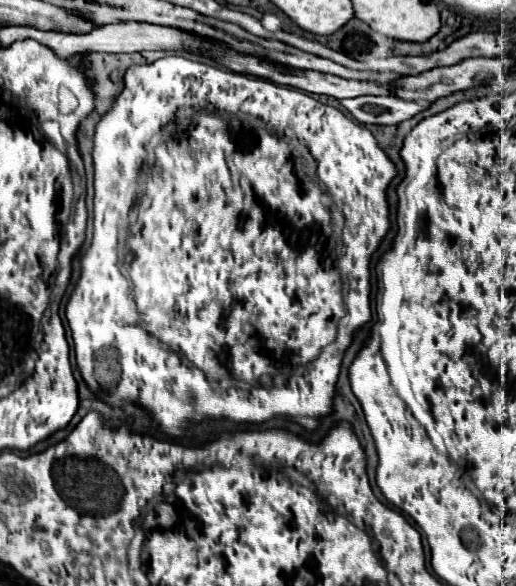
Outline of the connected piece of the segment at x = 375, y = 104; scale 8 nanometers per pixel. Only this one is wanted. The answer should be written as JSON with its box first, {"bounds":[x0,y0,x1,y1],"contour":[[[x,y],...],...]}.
{"bounds":[341,96,427,124],"contour":[[[359,96],[341,100],[341,104],[361,124],[399,124],[427,110],[427,102],[411,102],[397,96]]]}

